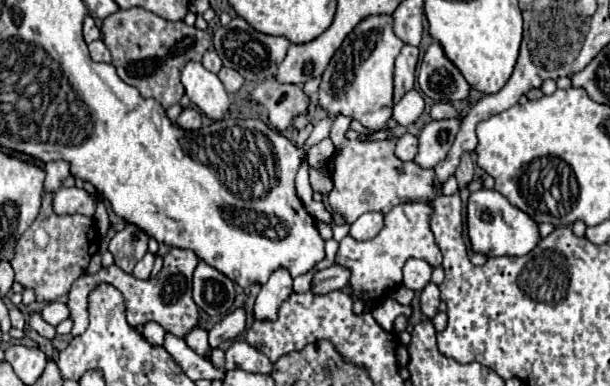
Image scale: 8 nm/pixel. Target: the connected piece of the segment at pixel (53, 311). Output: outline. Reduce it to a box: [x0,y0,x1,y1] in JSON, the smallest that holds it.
[42,301,68,327]

